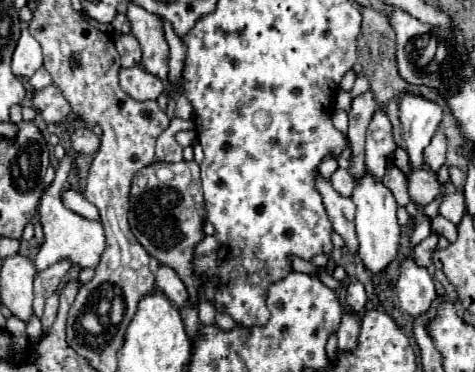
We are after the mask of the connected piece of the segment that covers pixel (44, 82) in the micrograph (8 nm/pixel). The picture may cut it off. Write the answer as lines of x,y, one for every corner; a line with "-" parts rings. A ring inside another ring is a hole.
38,69
38,71
30,77
30,85
32,85
34,89
48,87
48,85
52,85
52,77
50,77
50,73
48,73
46,69

